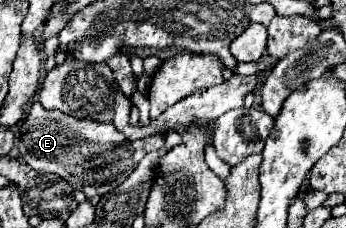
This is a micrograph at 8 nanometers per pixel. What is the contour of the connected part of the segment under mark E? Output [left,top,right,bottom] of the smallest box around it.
[16,100,164,198]

